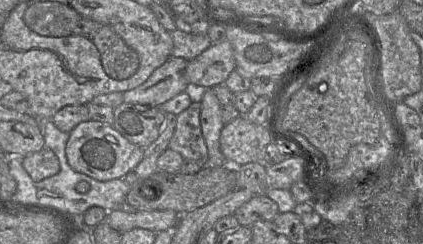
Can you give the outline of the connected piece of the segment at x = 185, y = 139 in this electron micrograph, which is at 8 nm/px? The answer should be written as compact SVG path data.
M194 101L187 109L176 115L176 126L173 136L168 144L168 148L180 153L184 159L191 159L207 163L208 151L201 132L200 109L200 102Z

